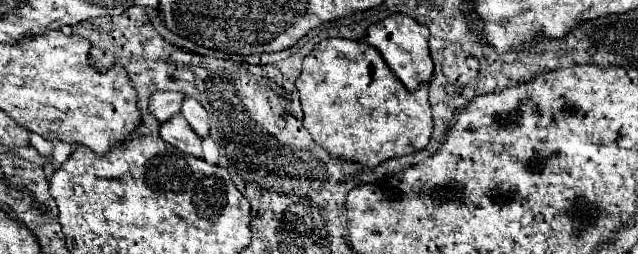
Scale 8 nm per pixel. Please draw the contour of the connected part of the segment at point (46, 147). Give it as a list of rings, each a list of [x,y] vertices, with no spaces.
[[[29,133],[29,141],[31,141],[31,145],[33,145],[41,155],[51,155],[53,147],[51,147],[51,143],[49,143],[47,139],[43,139],[41,135],[37,135],[37,133]]]

